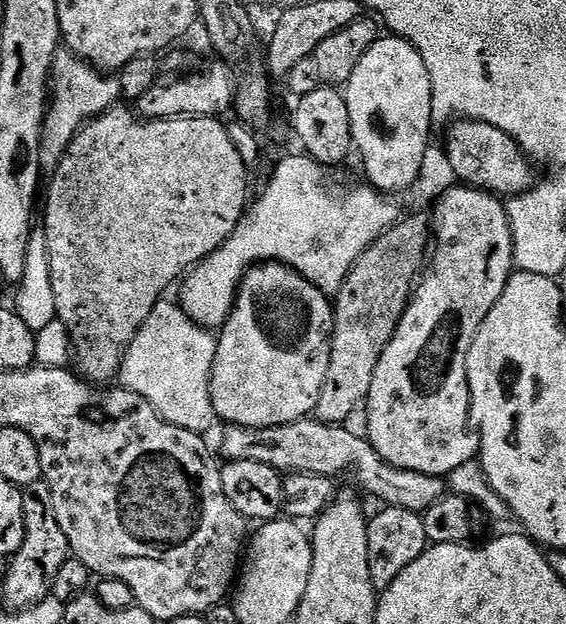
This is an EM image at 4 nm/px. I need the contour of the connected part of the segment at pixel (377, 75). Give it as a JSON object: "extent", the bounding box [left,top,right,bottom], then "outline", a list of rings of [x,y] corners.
{"extent":[349,34,434,185],"outline":[[[390,34],[382,36],[362,56],[349,82],[356,100],[360,104],[370,104],[370,116],[374,116],[374,120],[378,116],[378,122],[386,124],[386,132],[390,130],[390,124],[394,124],[394,162],[398,162],[398,182],[415,185],[418,174],[425,169],[428,158],[420,156],[429,155],[430,130],[434,128],[432,89],[426,64],[408,39]]]}

